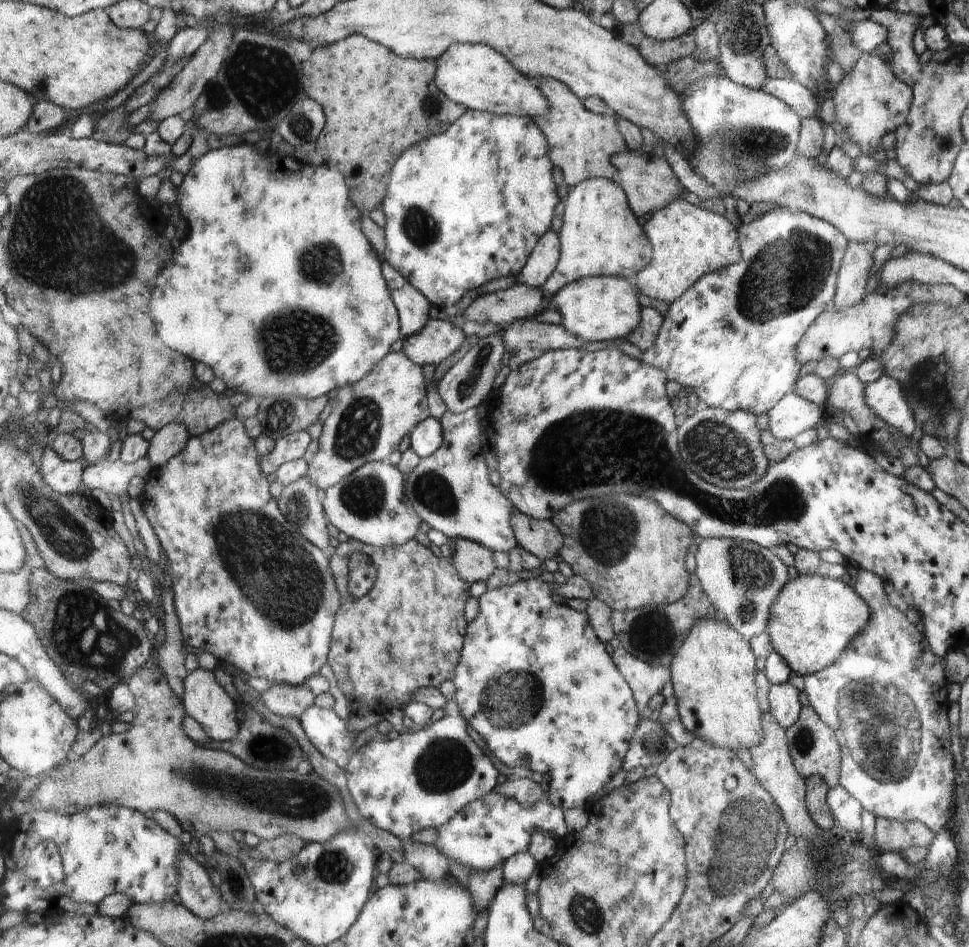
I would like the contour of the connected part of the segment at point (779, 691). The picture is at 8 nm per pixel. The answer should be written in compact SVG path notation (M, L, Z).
M789 681L772 684L769 689L769 711L784 728L796 724L800 718L800 708L802 704L798 698L798 690Z

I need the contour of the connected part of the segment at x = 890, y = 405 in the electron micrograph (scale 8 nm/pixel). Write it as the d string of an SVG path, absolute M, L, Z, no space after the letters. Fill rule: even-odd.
M882 374L878 380L865 384L865 401L870 410L890 426L910 437L917 423L914 413L900 392L897 379Z

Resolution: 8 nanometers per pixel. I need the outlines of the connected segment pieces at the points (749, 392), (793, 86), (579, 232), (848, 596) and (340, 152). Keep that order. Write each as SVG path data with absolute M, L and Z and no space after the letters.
M780 207L768 212L763 209L756 220L752 220L749 224L743 223L739 230L742 260L738 261L736 265L725 267L724 270L708 273L700 278L684 296L671 302L668 312L663 316L664 322L657 334L657 340L648 350L642 351L642 356L638 361L661 370L666 378L678 381L685 388L693 388L703 406L720 407L727 411L742 411L758 416L773 409L786 392L792 392L793 386L797 382L798 372L800 372L800 362L796 360L796 346L799 346L800 338L804 336L804 332L810 330L810 326L817 320L818 316L828 310L835 302L837 277L840 273L841 262L848 251L848 240L837 227L832 226L824 219L814 217L806 211L793 211Z
M768 77L762 90L781 98L800 115L800 118L809 117L816 112L816 97L801 83L794 79Z
M604 177L586 179L572 187L564 200L566 208L559 231L559 261L542 286L541 291L546 297L553 297L566 285L586 277L604 275L632 280L649 264L653 246L638 226L633 209L628 206L629 199L616 180Z
M814 574L798 575L786 584L771 609L766 631L772 646L796 674L811 675L832 665L870 624L868 603L842 579Z
M354 34L354 38L344 38L334 46L314 50L310 56L310 64L304 62L302 66L306 82L312 84L306 86L304 92L308 94L308 98L314 98L316 102L322 102L322 106L326 106L326 134L318 138L316 150L326 164L336 164L340 166L340 170L346 170L346 178L350 178L346 180L350 200L364 217L385 200L392 166L398 156L418 140L436 134L438 120L440 132L446 132L446 128L468 110L464 105L442 98L441 90L434 84L434 72L437 72L437 68L432 62L398 58L388 48L370 42L362 34Z

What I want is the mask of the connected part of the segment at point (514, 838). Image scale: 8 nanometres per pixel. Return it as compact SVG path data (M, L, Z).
M492 792L474 801L446 825L436 829L438 838L435 845L459 865L476 870L490 870L504 863L506 858L528 851L530 836L536 830L552 832L560 840L568 832L567 822L564 822L565 812L562 809L550 803L547 797L527 807L517 799Z

